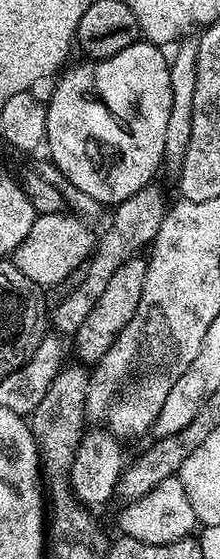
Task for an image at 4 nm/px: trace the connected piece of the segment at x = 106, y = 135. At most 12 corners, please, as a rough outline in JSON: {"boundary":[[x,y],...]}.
{"boundary":[[138,40],[56,79],[44,141],[109,208],[152,183],[169,58]]}

